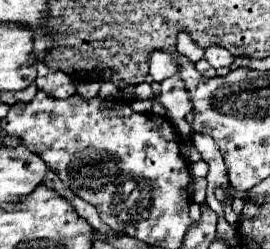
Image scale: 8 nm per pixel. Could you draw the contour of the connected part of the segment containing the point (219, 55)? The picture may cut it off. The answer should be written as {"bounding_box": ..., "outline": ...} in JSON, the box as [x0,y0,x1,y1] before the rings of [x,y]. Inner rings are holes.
{"bounding_box":[205,45,233,67],"outline":[[[209,45],[205,49],[205,61],[211,65],[211,67],[229,67],[233,63],[233,55],[225,49],[225,47],[219,47],[219,45]]]}

